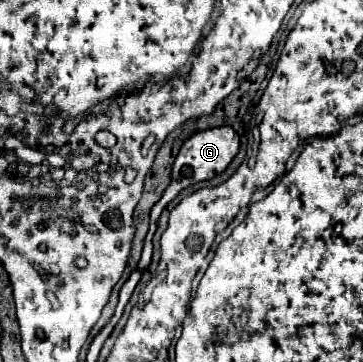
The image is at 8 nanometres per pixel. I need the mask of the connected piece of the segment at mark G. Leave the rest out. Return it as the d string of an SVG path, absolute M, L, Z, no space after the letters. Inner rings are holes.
M215 127L191 135L173 167L193 167L194 183L213 179L223 173L239 151L239 135L233 127Z

